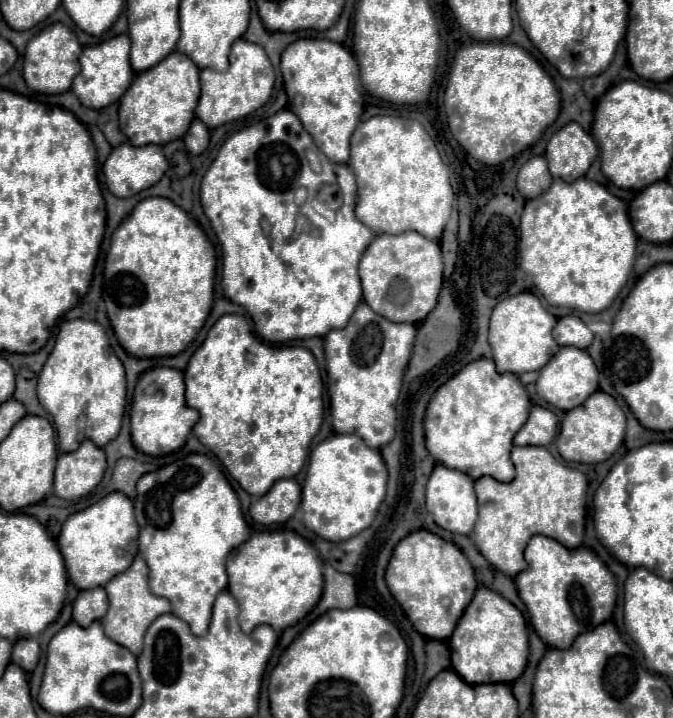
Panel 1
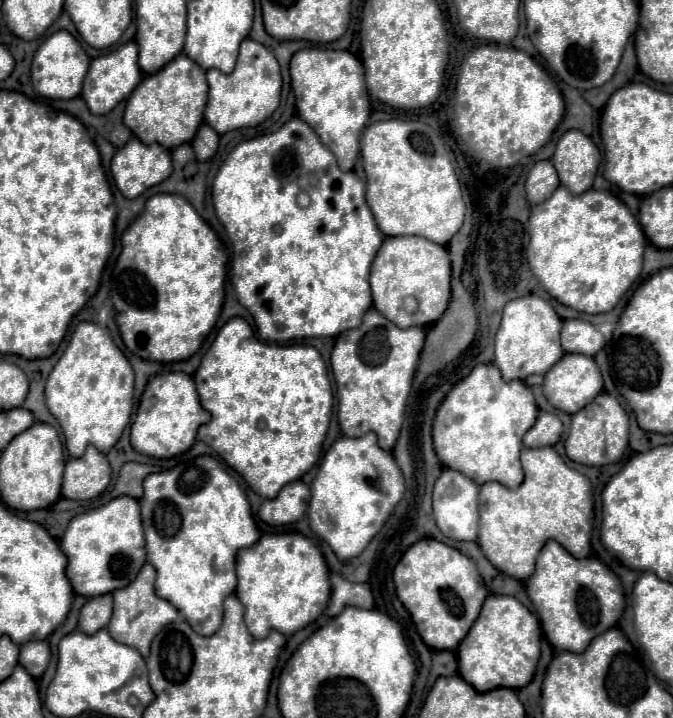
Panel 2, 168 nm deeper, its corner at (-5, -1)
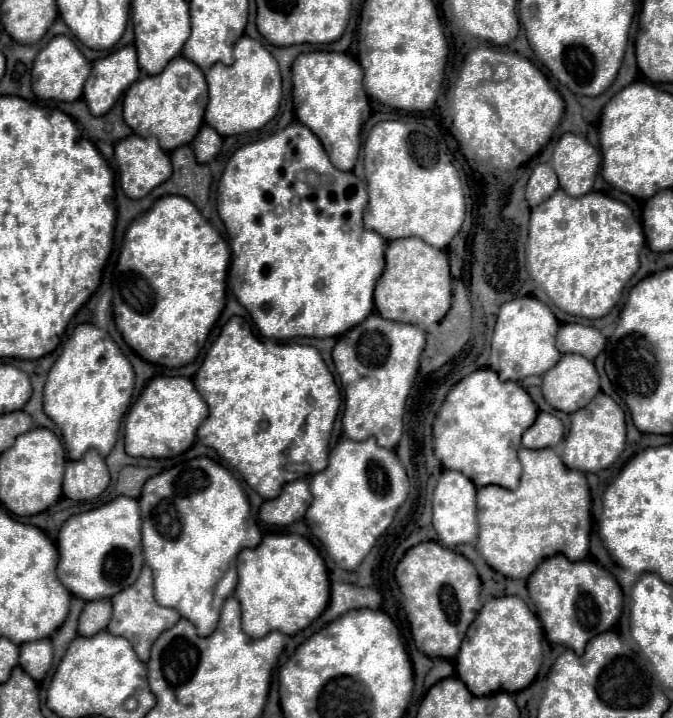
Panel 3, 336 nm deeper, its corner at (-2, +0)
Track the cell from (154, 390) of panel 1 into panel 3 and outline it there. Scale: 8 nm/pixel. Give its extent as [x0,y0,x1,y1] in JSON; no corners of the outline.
[125,376,207,459]

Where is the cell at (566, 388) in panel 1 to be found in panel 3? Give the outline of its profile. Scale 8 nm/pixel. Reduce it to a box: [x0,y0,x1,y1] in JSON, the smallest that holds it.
[543,355,599,413]

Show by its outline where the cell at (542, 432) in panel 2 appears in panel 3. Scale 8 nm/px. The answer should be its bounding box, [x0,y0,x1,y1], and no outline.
[523,413,565,449]

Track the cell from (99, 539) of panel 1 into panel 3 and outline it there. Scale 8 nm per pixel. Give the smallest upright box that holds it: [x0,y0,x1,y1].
[57,497,143,601]

